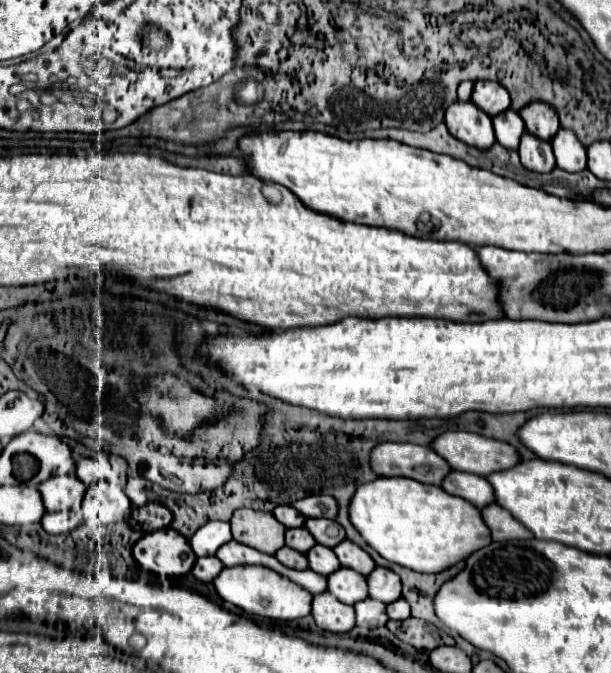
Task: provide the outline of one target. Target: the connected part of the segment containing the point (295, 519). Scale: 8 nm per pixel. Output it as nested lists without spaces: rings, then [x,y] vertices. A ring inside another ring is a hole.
[[[276,506],[276,510],[272,510],[274,518],[278,522],[282,522],[286,528],[298,528],[304,524],[304,516],[300,512],[296,512],[292,506]]]

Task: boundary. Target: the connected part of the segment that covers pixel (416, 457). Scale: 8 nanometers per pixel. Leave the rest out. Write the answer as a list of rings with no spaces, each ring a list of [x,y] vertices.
[[[382,442],[370,454],[370,466],[376,476],[406,476],[424,484],[440,484],[452,470],[448,462],[436,456],[428,446]]]

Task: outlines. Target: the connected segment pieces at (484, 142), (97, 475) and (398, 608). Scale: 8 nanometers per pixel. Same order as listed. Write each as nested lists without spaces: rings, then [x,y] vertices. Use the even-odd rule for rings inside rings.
[[[454,102],[446,110],[446,126],[452,136],[458,140],[478,146],[478,148],[488,148],[496,142],[494,130],[492,130],[492,118],[484,114],[474,102]]]
[[[106,456],[100,458],[82,458],[76,462],[76,476],[84,484],[96,484],[98,480],[106,480],[110,472],[110,464]]]
[[[404,598],[388,604],[386,610],[388,610],[388,618],[390,618],[390,620],[406,620],[406,618],[410,616],[410,606],[406,604]]]

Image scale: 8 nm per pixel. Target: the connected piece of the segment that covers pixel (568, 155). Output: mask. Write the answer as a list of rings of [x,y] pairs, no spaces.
[[[560,128],[550,144],[554,148],[558,168],[566,172],[580,172],[586,168],[586,148],[580,146],[580,140],[572,130]]]

